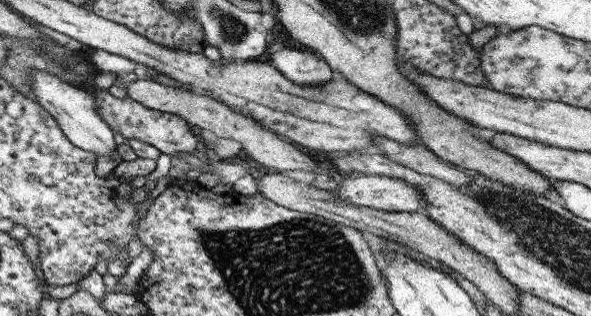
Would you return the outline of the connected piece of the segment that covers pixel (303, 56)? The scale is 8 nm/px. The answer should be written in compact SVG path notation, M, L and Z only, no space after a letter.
M296 46L293 49L291 47L279 47L277 51L269 54L268 63L278 69L288 80L300 86L303 84L319 85L335 76L335 73L318 55L301 46Z

